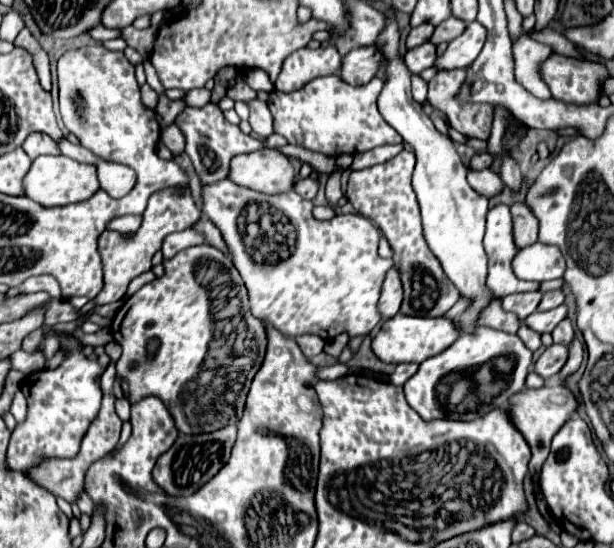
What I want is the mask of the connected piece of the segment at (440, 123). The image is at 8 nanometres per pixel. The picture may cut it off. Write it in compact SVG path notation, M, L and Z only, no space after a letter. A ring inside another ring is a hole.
M434 109L434 111L432 111L432 115L430 115L430 119L432 119L434 127L436 127L436 129L438 129L442 135L446 135L446 137L448 137L448 129L450 129L450 125L448 125L448 119L446 119L446 115L444 115L442 111Z

